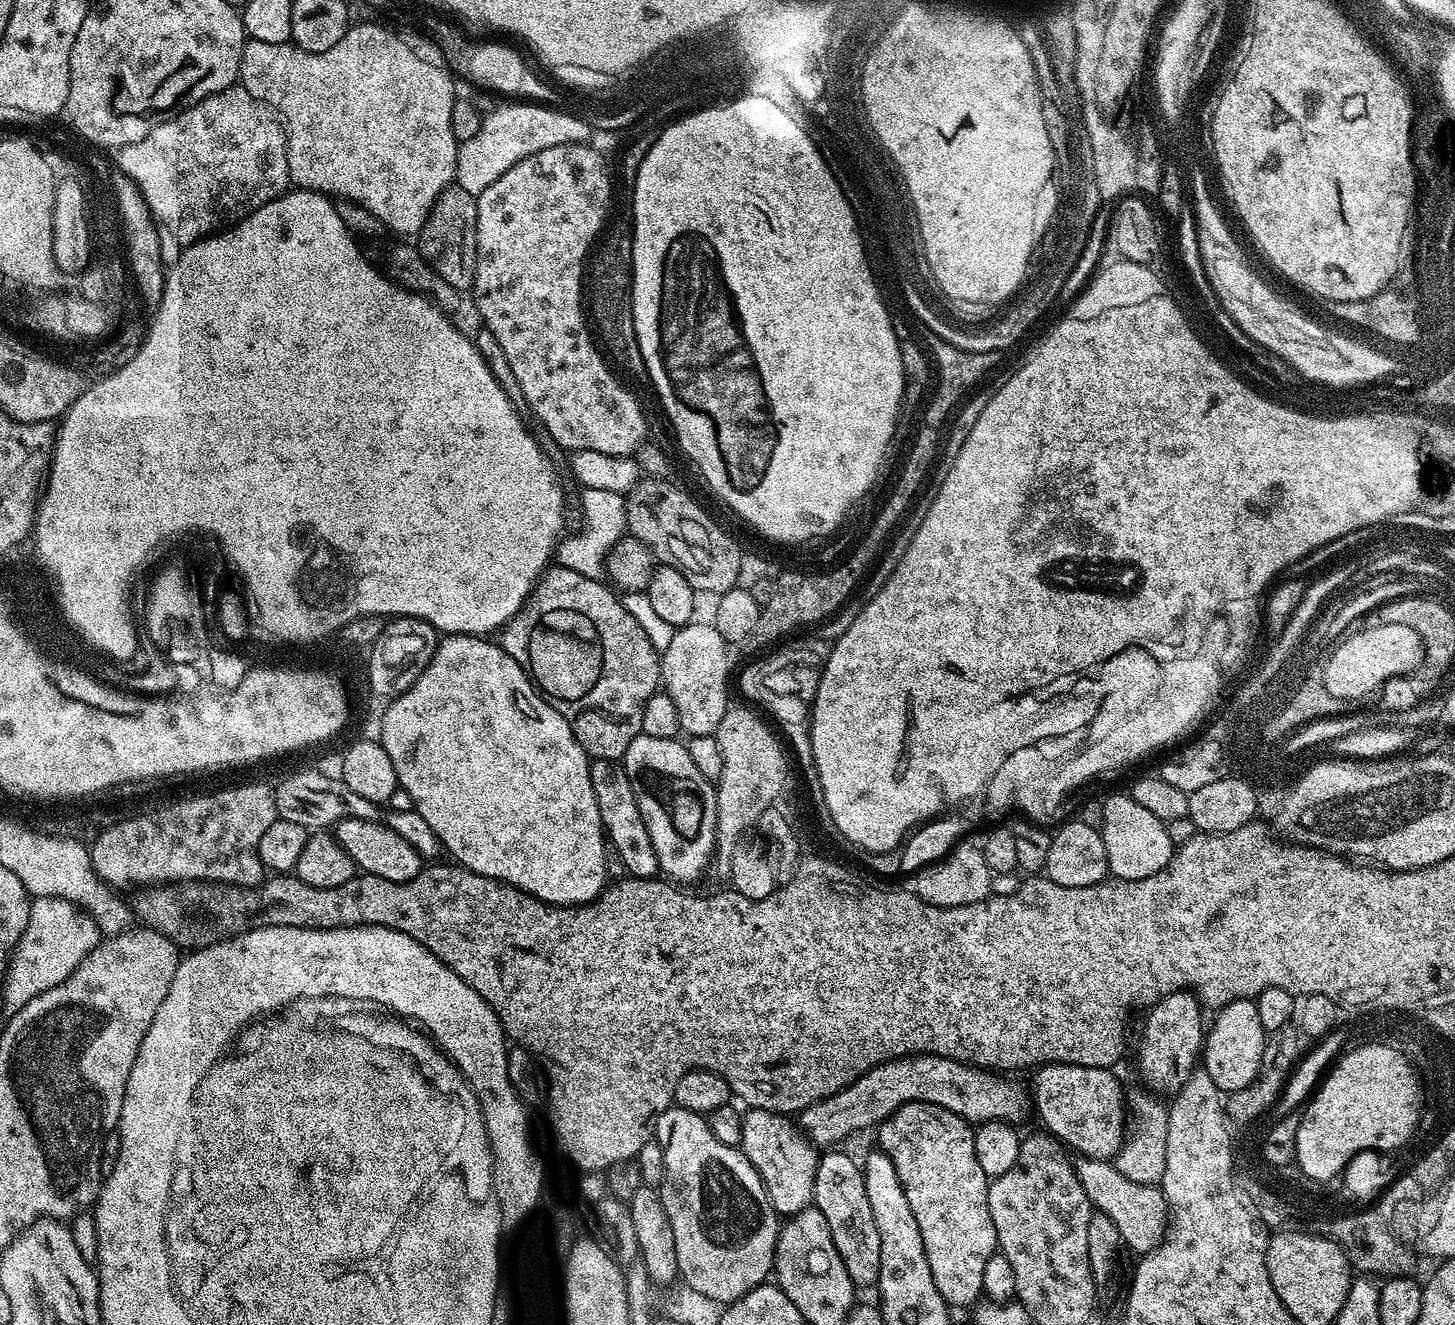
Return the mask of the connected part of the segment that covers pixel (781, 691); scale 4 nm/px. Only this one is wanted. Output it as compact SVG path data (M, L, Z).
M807 644L780 650L748 665L740 676L740 688L748 699L770 708L786 725L798 726L809 719L811 700L816 696L826 660L827 656L816 656L816 650Z

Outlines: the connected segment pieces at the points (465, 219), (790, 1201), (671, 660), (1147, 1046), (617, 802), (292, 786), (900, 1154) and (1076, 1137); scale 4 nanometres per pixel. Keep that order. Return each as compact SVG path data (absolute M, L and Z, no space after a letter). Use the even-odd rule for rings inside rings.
M449 186L434 202L422 230L418 234L418 249L439 278L461 290L471 289L476 273L476 197L466 190Z
M748 1108L740 1118L742 1122L742 1138L738 1145L740 1151L746 1154L748 1161L758 1170L758 1174L768 1191L768 1201L772 1203L776 1213L784 1218L793 1216L795 1212L800 1212L813 1203L812 1191L814 1190L816 1162L818 1159L817 1145L811 1143L793 1121L792 1125L788 1120L791 1119L779 1112Z
M689 622L675 629L670 646L666 646L660 658L660 679L663 691L674 698L678 706L680 731L685 737L710 736L718 730L722 714L730 707L728 700L729 644L718 634L715 623Z
M1191 991L1175 992L1166 998L1162 998L1158 1003L1151 1005L1147 1009L1148 1017L1144 1020L1144 1037L1140 1040L1140 1076L1145 1080L1147 1087L1153 1093L1175 1094L1180 1091L1190 1078L1190 1074L1196 1071L1198 1061L1202 1056L1204 1038L1206 1035L1206 1020L1204 1024L1205 1013L1202 1011L1202 1005Z
M593 759L590 763L590 786L594 786L594 798L598 798L598 814L602 814L607 839L623 857L627 875L655 877L660 872L658 854L654 854L654 842L650 842L642 810L638 810L638 802L634 798L632 780L626 774L623 763Z
M296 772L287 775L287 785L281 789L276 788L274 792L277 817L286 822L298 822L298 826L309 830L328 830L339 820L348 818L384 823L385 809L381 805L349 792L335 775L332 776L324 772Z
M917 1102L898 1108L879 1125L879 1132L879 1151L894 1162L898 1182L902 1182L906 1202L910 1202L914 1222L918 1222L938 1294L953 1309L973 1305L984 1292L982 1270L998 1252L988 1205L990 1178L974 1154L973 1125L942 1106Z
M1045 1064L1035 1069L1034 1112L1040 1115L1043 1127L1061 1145L1081 1157L1111 1161L1126 1139L1126 1092L1120 1089L1115 1071L1107 1068Z

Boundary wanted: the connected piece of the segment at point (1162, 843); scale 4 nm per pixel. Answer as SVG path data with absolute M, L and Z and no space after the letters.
M1116 792L1113 796L1104 796L1102 801L1105 809L1100 837L1106 846L1109 873L1117 880L1137 880L1158 874L1158 870L1170 862L1174 851L1165 821L1154 818L1146 806L1138 806L1130 794L1123 796Z

